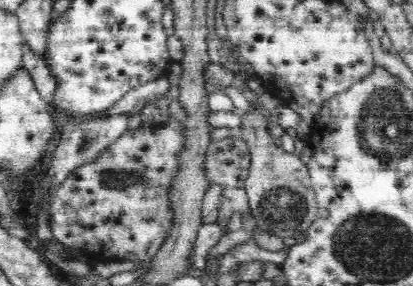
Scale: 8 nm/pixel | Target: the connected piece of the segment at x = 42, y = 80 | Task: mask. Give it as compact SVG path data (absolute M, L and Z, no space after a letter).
M25 43L22 47L22 67L27 70L27 73L30 73L38 93L42 95L42 99L51 108L51 101L55 98L55 89L57 89L55 78L50 74L47 63L41 57L41 54L35 53Z

